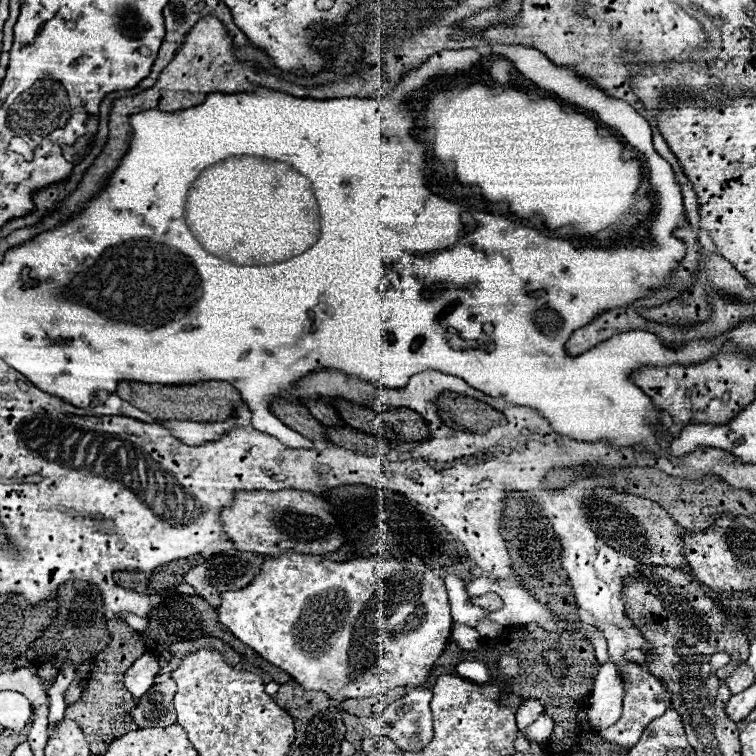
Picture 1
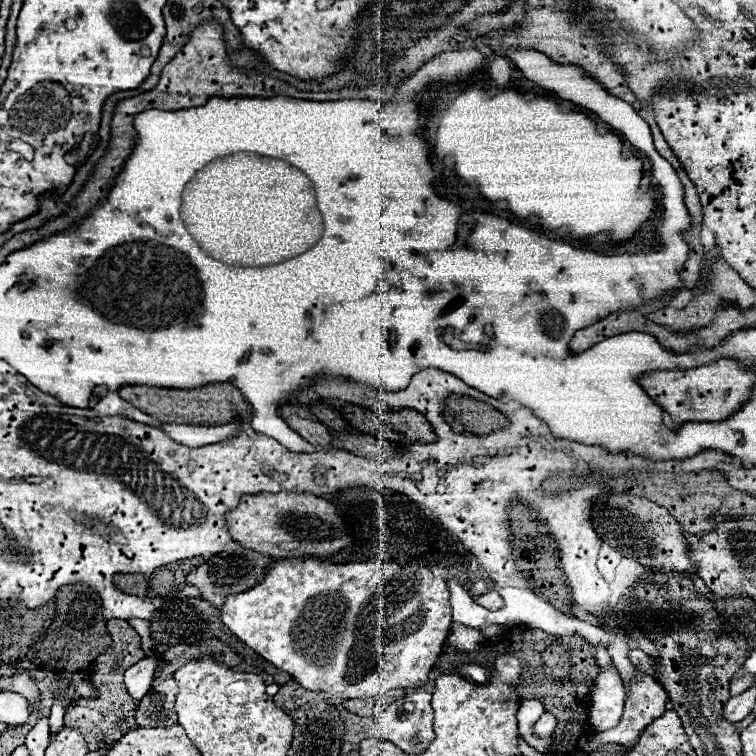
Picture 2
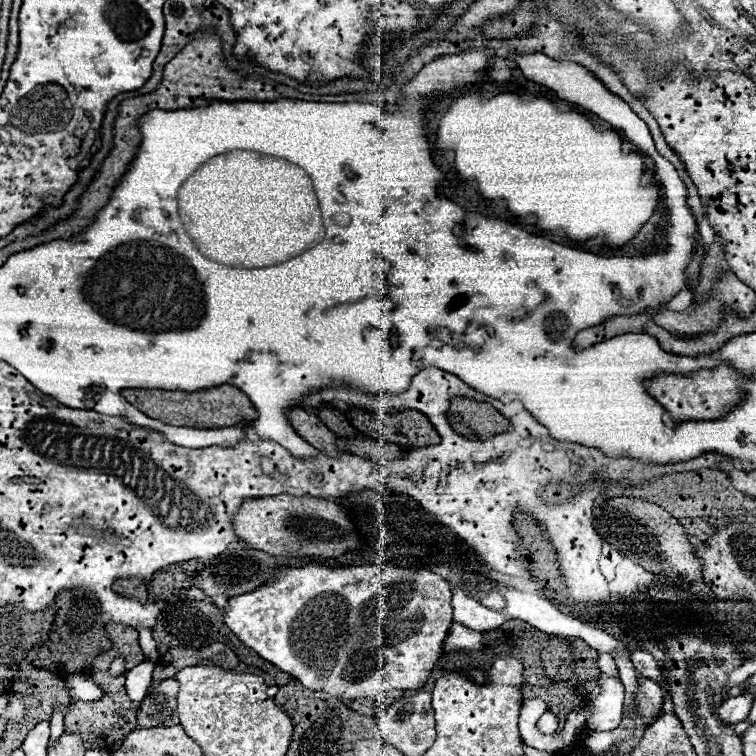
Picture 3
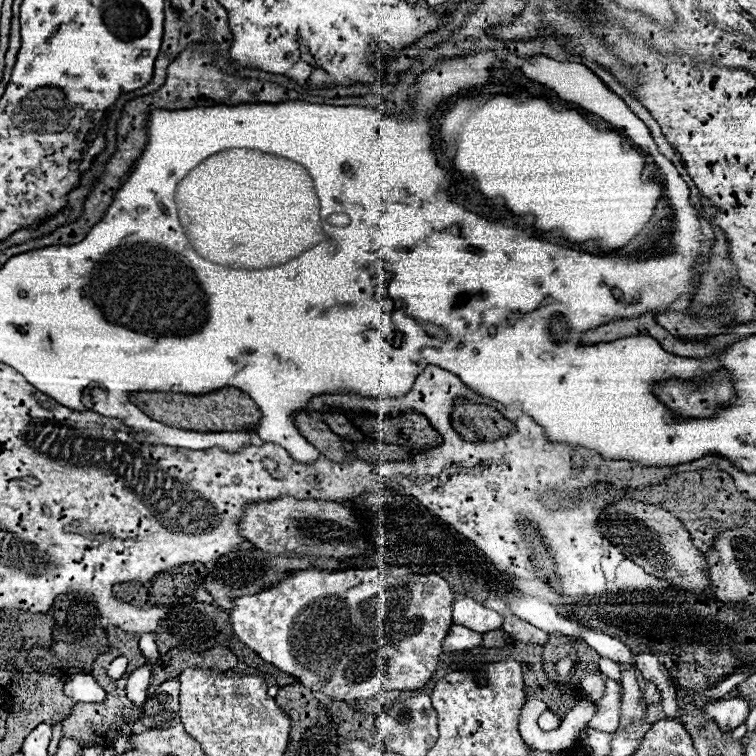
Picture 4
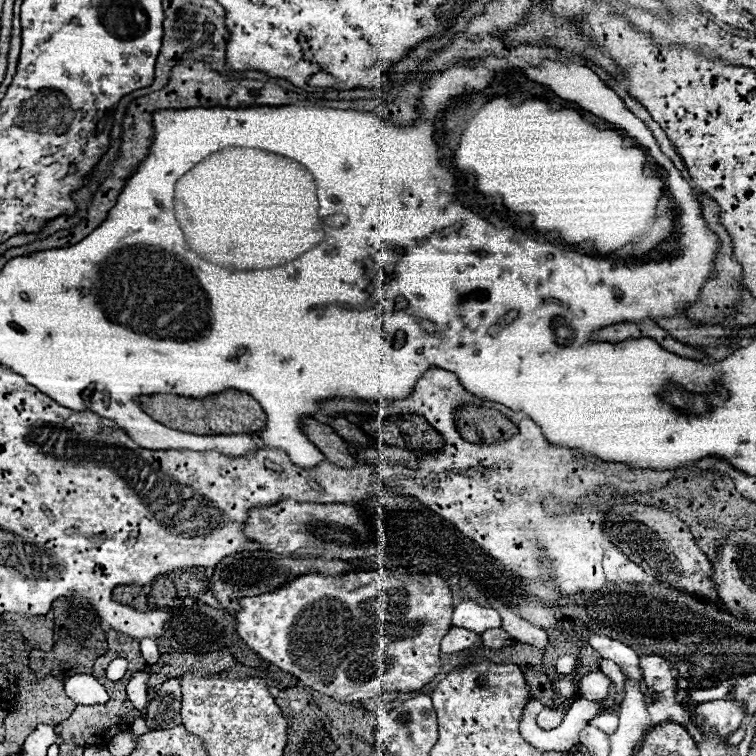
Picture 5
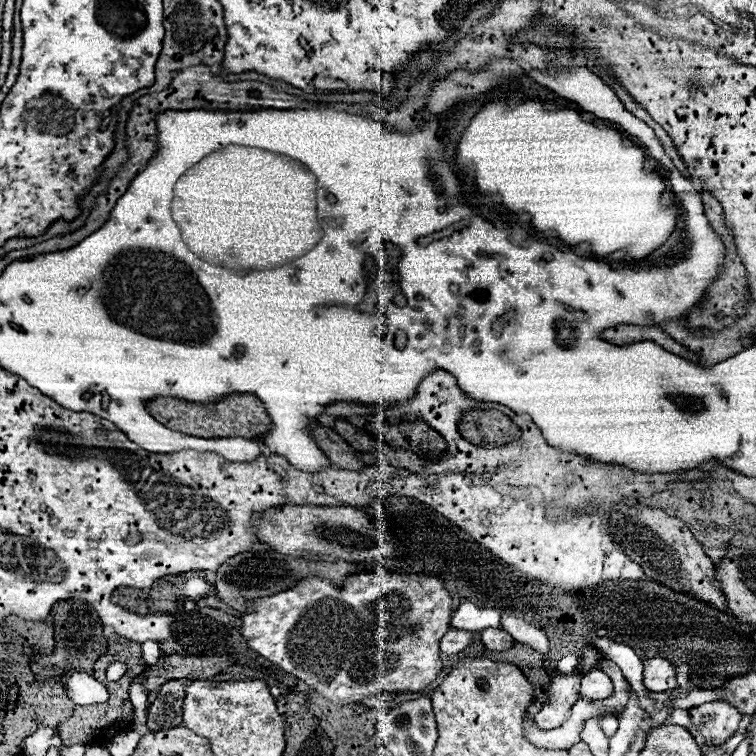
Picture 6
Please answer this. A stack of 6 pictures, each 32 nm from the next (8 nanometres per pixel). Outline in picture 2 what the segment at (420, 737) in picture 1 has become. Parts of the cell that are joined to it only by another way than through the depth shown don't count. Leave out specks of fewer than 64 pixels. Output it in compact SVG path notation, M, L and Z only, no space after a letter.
M416 690L392 702L380 716L380 736L406 754L422 754L434 740L434 714L430 694Z

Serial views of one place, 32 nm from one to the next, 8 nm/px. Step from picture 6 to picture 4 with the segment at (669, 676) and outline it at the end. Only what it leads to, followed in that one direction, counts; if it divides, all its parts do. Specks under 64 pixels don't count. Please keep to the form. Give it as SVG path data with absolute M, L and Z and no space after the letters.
M638 654L636 656L636 668L642 672L644 680L658 686L658 690L664 690L664 688L674 684L670 678L670 670L654 654Z

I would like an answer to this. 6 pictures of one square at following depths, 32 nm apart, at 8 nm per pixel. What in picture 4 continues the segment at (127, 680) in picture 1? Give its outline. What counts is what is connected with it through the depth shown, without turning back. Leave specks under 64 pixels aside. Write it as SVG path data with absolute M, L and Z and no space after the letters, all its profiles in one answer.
M150 664L140 666L138 670L134 670L128 678L128 686L126 686L126 694L128 698L142 708L142 704L146 702L146 690L150 686Z

